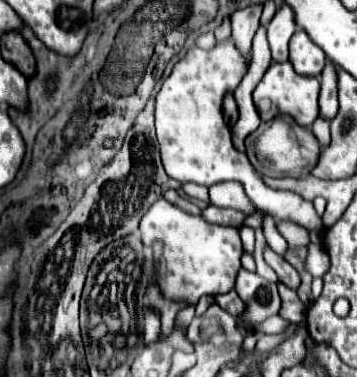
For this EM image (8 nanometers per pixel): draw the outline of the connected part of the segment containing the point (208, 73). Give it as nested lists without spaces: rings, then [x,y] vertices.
[[[232,38],[218,42],[212,50],[190,48],[186,56],[174,66],[170,78],[162,84],[156,96],[156,134],[160,140],[160,156],[164,170],[178,182],[194,182],[212,186],[226,180],[238,180],[248,198],[258,210],[272,214],[276,220],[290,220],[306,230],[320,228],[322,220],[316,218],[312,202],[306,202],[294,192],[272,190],[262,182],[262,176],[254,170],[248,156],[232,146],[230,128],[222,116],[222,98],[226,90],[234,90],[248,66],[242,54],[236,50]]]

